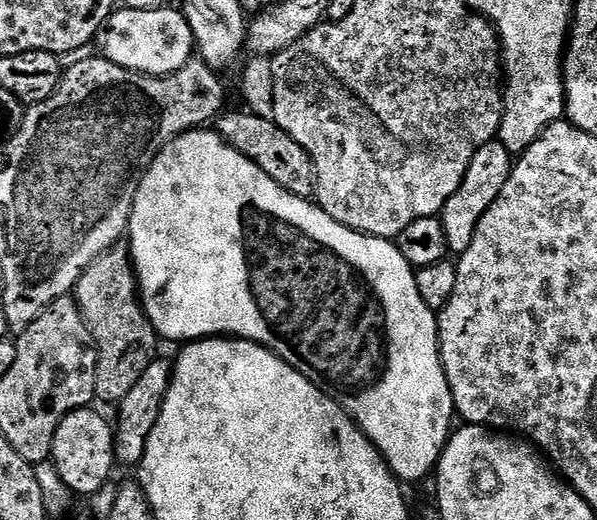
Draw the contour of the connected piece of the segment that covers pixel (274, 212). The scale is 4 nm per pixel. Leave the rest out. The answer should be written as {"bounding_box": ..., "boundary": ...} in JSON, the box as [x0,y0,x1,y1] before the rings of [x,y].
{"bounding_box":[129,127,457,482],"boundary":[[[200,127],[198,129],[190,129],[187,133],[183,133],[181,136],[171,140],[155,156],[153,163],[143,173],[141,183],[137,187],[137,195],[133,199],[133,211],[131,212],[131,223],[129,226],[129,252],[135,267],[135,284],[139,288],[139,296],[143,302],[143,309],[147,312],[151,326],[155,328],[156,334],[160,338],[168,337],[171,341],[179,341],[178,343],[201,341],[209,337],[233,337],[244,341],[256,341],[258,345],[265,346],[270,353],[277,354],[281,360],[289,363],[289,367],[301,371],[301,375],[305,375],[305,379],[309,379],[309,383],[317,386],[322,393],[329,394],[352,417],[356,425],[358,425],[359,430],[374,443],[377,451],[386,459],[387,466],[391,468],[392,473],[399,478],[400,482],[423,481],[426,477],[428,480],[434,474],[439,464],[439,457],[447,445],[447,439],[453,432],[451,420],[456,420],[457,414],[455,412],[455,404],[453,403],[453,391],[449,391],[449,379],[445,379],[445,371],[443,370],[441,355],[439,354],[439,319],[436,310],[429,308],[425,303],[425,299],[421,299],[421,291],[417,291],[415,269],[407,262],[405,255],[401,255],[399,246],[394,240],[386,237],[366,237],[363,233],[358,233],[341,223],[337,223],[337,219],[330,217],[314,200],[293,195],[289,191],[285,191],[285,187],[273,183],[273,179],[269,179],[269,175],[265,175],[265,171],[261,171],[261,167],[257,167],[257,163],[245,159],[245,155],[241,155],[233,147],[229,147],[229,143],[225,143],[225,139],[214,128]]]}

